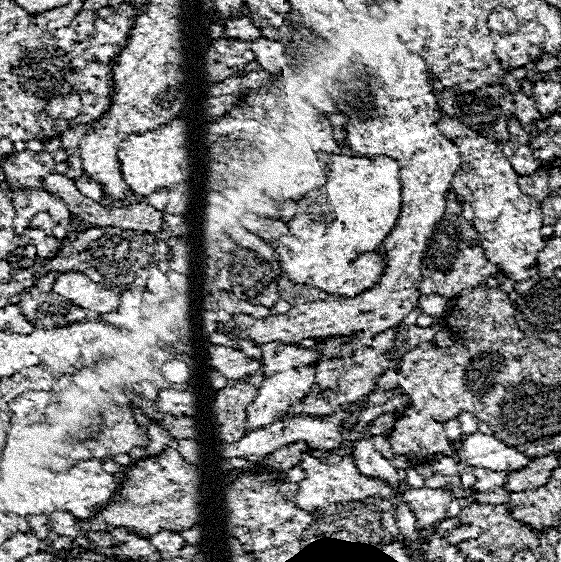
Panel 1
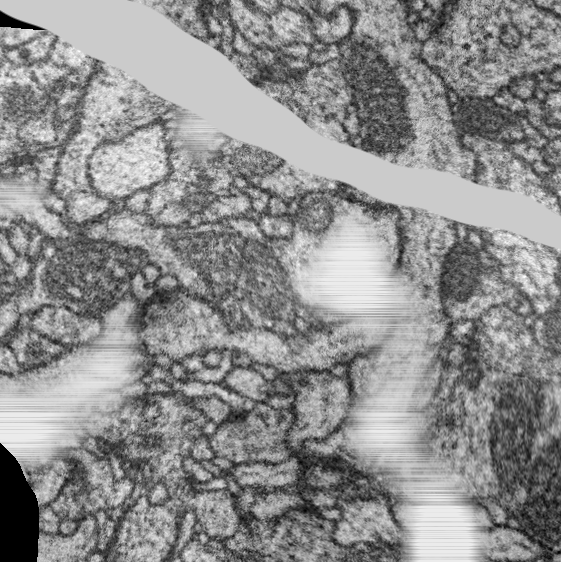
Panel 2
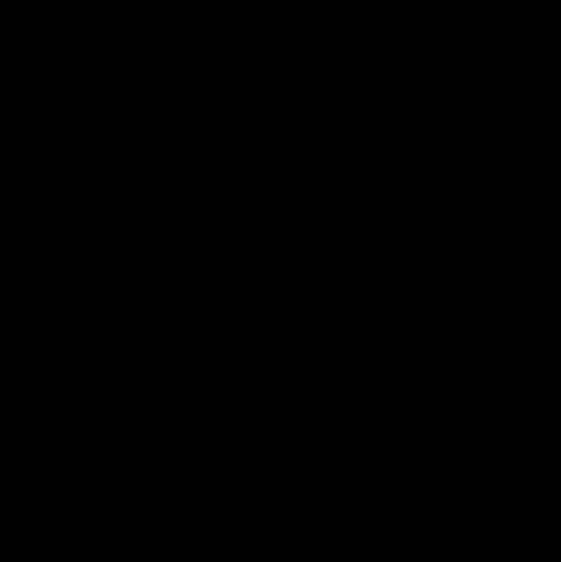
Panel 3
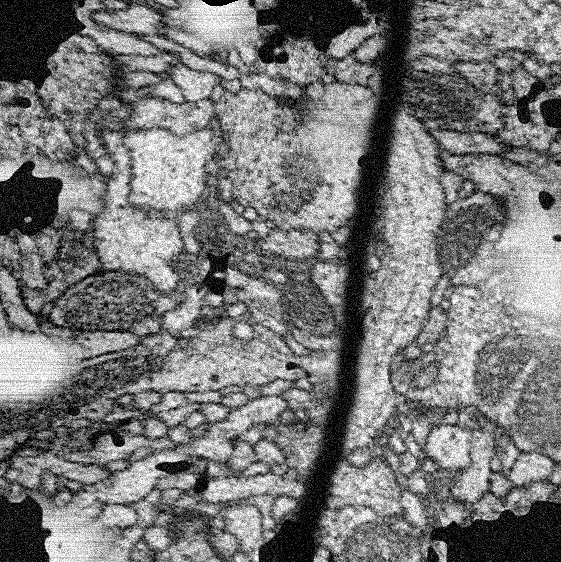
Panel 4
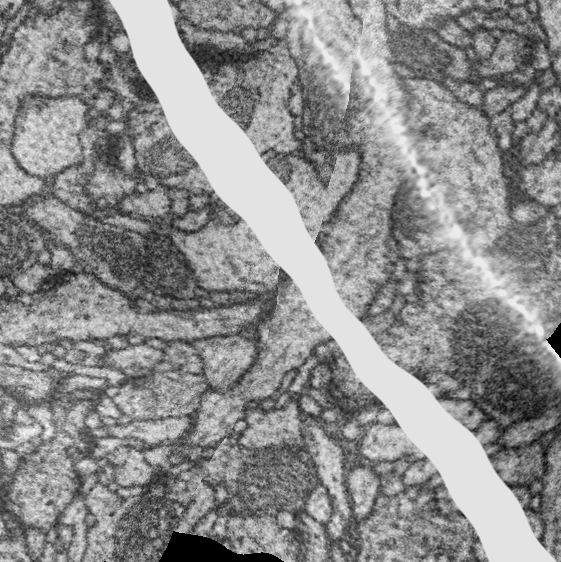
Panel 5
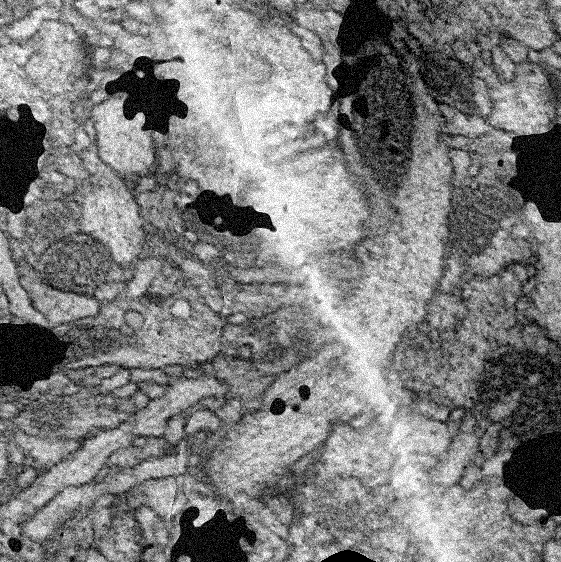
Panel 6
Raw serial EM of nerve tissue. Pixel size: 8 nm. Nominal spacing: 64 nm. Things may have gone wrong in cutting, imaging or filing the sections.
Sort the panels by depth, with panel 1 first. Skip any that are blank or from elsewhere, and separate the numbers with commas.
1, 2, 5, 4, 6

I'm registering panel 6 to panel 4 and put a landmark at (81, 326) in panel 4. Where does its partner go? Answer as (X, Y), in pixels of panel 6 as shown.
(57, 286)

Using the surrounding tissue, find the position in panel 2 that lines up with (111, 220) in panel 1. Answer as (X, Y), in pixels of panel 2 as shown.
(84, 237)

